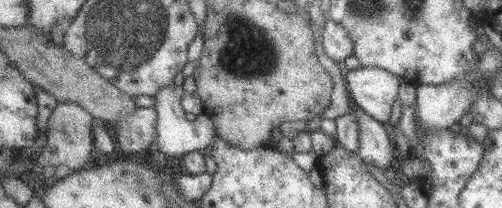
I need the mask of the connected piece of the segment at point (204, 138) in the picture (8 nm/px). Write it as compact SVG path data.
M172 84L166 86L164 90L160 90L154 98L156 98L156 110L159 112L158 123L158 142L156 148L164 152L166 155L182 157L194 151L208 151L212 145L216 143L218 137L218 128L212 116L201 114L196 120L188 120L188 112L182 106L184 100L184 86Z

